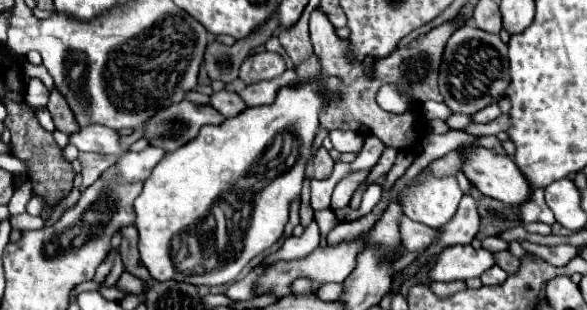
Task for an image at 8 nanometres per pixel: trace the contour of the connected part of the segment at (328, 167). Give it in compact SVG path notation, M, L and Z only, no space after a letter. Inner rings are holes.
M318 148L318 152L316 152L313 160L317 166L313 177L319 180L328 178L335 164L334 160L330 158L328 150L326 150L326 148Z

